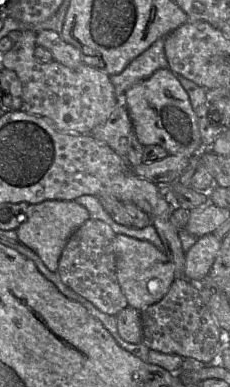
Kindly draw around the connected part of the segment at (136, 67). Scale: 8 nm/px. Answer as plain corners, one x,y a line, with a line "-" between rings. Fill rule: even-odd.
160,37
152,45
136,57
119,74
111,75
117,100
122,100
125,93
135,84
149,78
155,71
168,68
164,51
164,37

